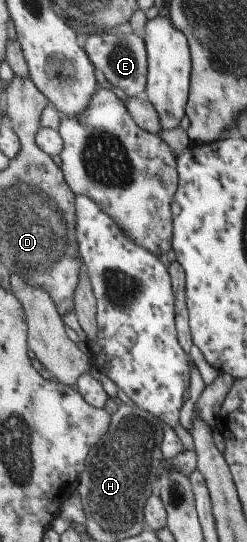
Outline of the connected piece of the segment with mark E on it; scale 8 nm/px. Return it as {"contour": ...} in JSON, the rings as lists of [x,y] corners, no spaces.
{"contour":[[[121,29],[91,34],[86,36],[83,49],[92,66],[101,71],[113,88],[119,88],[127,97],[146,98],[146,50],[142,37],[133,34],[133,31],[123,32]]]}

